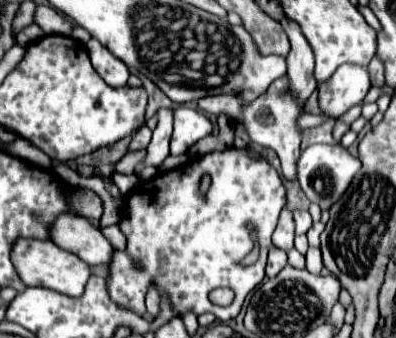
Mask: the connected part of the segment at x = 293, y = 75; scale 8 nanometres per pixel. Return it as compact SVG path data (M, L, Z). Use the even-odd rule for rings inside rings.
M284 17L280 21L280 25L292 43L292 49L286 57L290 93L294 97L298 97L300 105L304 107L304 103L310 99L310 95L314 93L314 89L318 85L318 81L314 79L314 53L312 53L312 47L308 45L306 37L302 35L300 27L294 21Z

